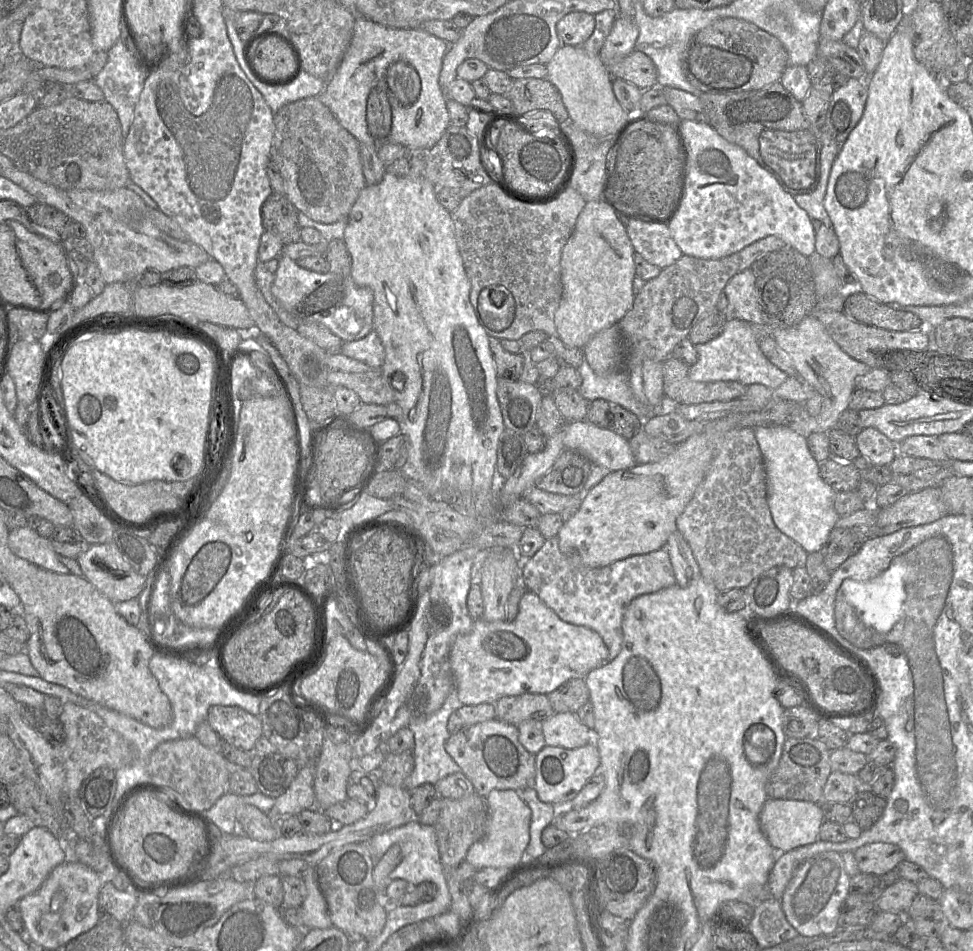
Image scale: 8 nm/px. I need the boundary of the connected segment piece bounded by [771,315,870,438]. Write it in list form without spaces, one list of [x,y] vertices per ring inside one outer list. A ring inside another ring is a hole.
[[[814,315],[804,318],[799,324],[790,328],[771,329],[772,338],[789,355],[796,376],[803,385],[807,385],[822,397],[822,408],[818,416],[804,418],[803,421],[793,421],[788,426],[805,438],[812,433],[828,433],[834,429],[840,415],[849,409],[852,394],[856,389],[856,378],[867,374],[870,368],[847,355]]]

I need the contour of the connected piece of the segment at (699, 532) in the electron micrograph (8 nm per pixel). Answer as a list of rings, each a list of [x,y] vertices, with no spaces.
[[[754,428],[733,429],[725,434],[702,483],[676,522],[677,530],[689,544],[699,564],[702,577],[718,591],[744,589],[753,579],[776,566],[790,569],[803,567],[809,554],[783,534],[773,521],[767,501],[763,456],[754,435]]]

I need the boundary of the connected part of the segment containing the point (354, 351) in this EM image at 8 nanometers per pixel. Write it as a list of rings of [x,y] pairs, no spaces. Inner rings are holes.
[[[374,330],[359,340],[343,342],[341,353],[373,368],[381,368],[385,361],[384,346]]]

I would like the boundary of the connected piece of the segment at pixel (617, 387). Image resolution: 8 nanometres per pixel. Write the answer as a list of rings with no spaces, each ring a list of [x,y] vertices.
[[[584,359],[582,365],[577,369],[578,373],[582,378],[582,383],[577,390],[577,392],[587,399],[588,401],[592,402],[594,400],[605,400],[609,403],[617,404],[624,409],[632,412],[641,420],[646,420],[649,417],[658,416],[658,415],[666,415],[670,413],[676,413],[676,409],[679,403],[672,400],[671,398],[664,396],[660,405],[652,408],[642,404],[634,395],[629,380],[628,380],[628,370],[627,370],[627,359],[626,359],[626,368],[624,371],[614,371],[613,373],[607,376],[598,376]]]

